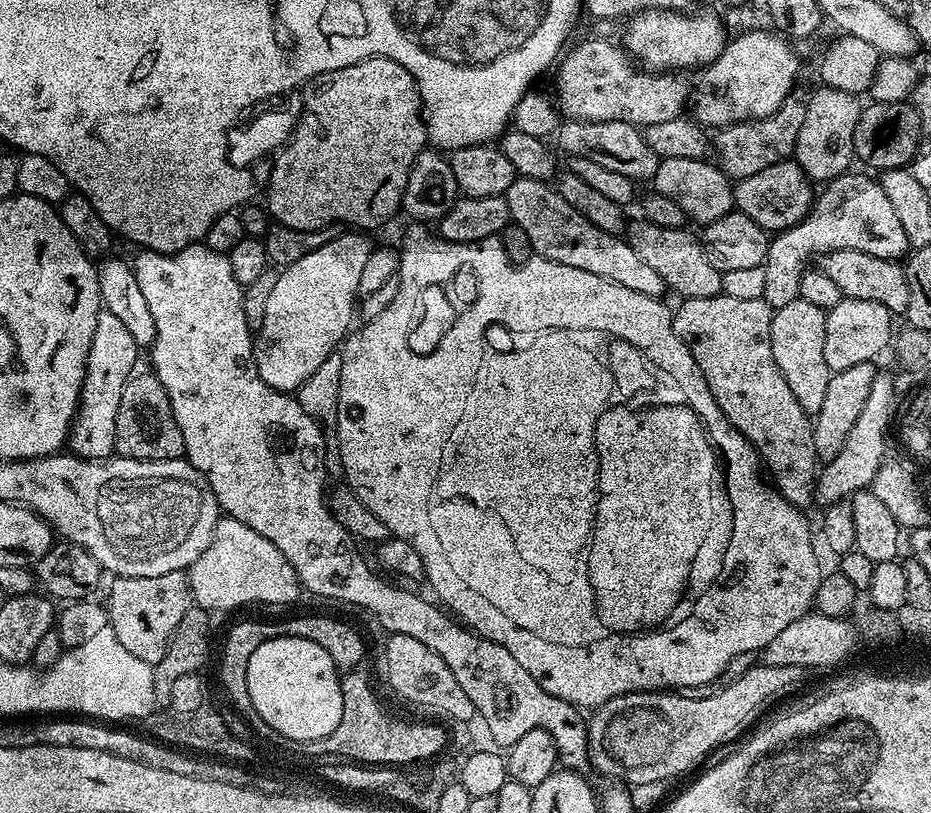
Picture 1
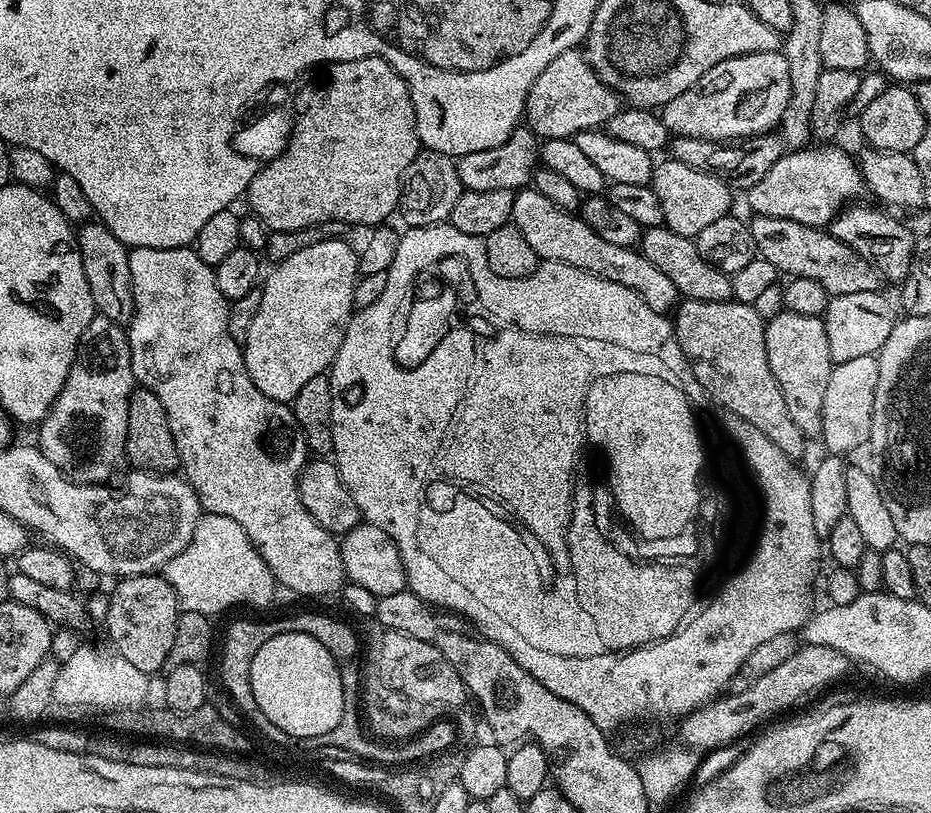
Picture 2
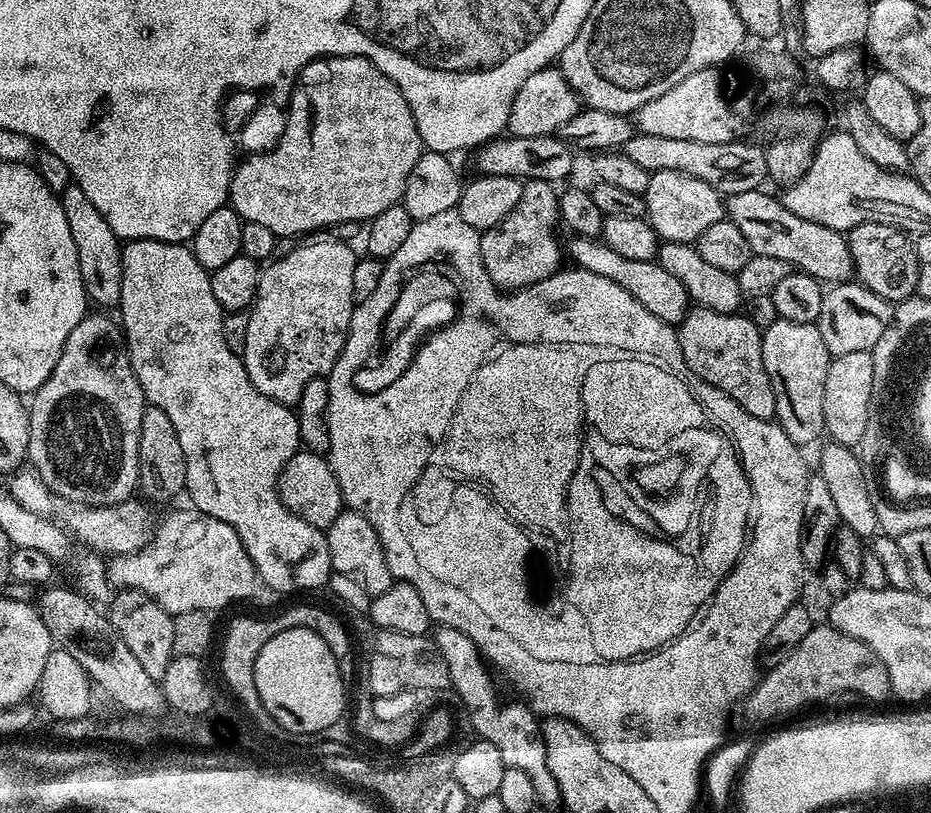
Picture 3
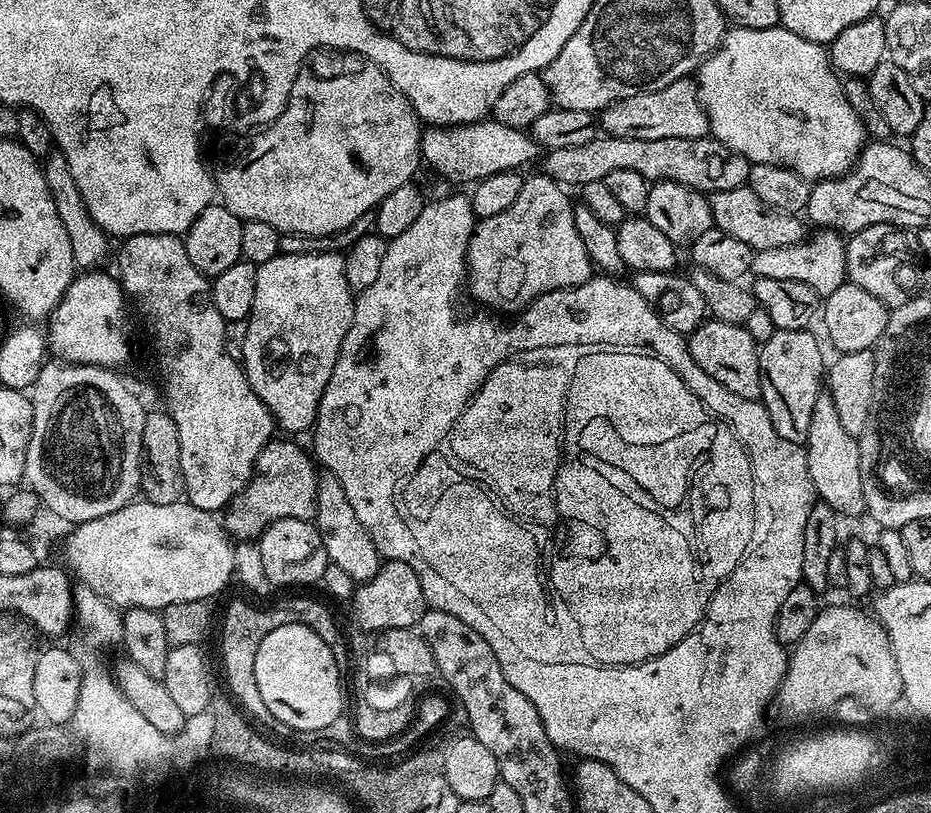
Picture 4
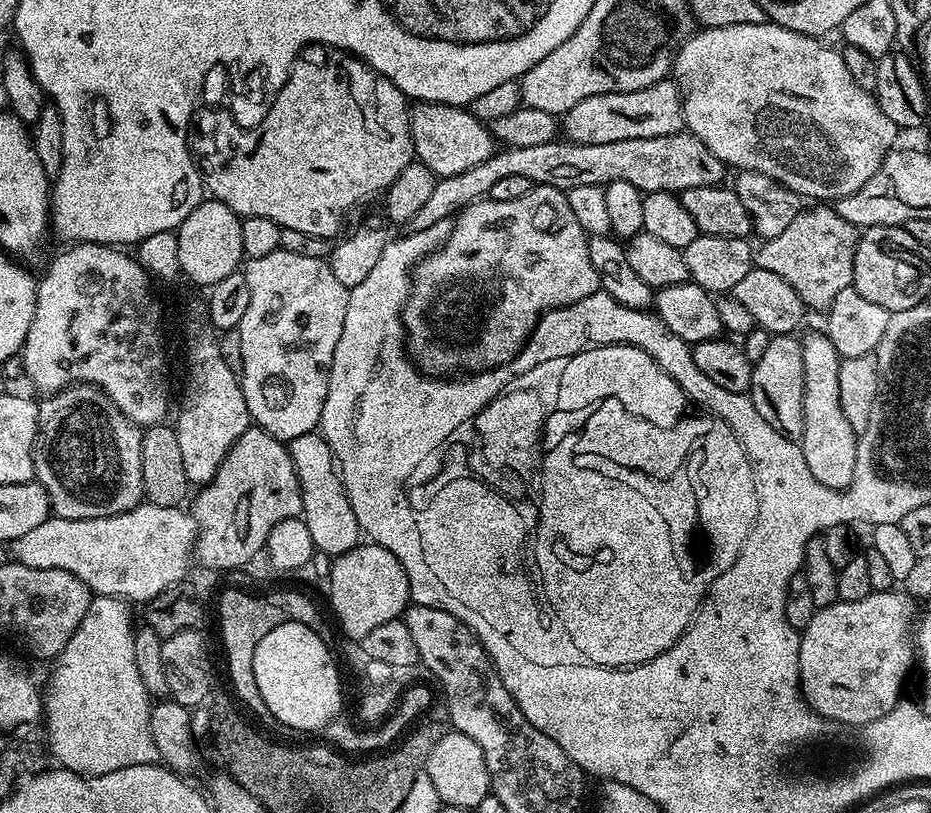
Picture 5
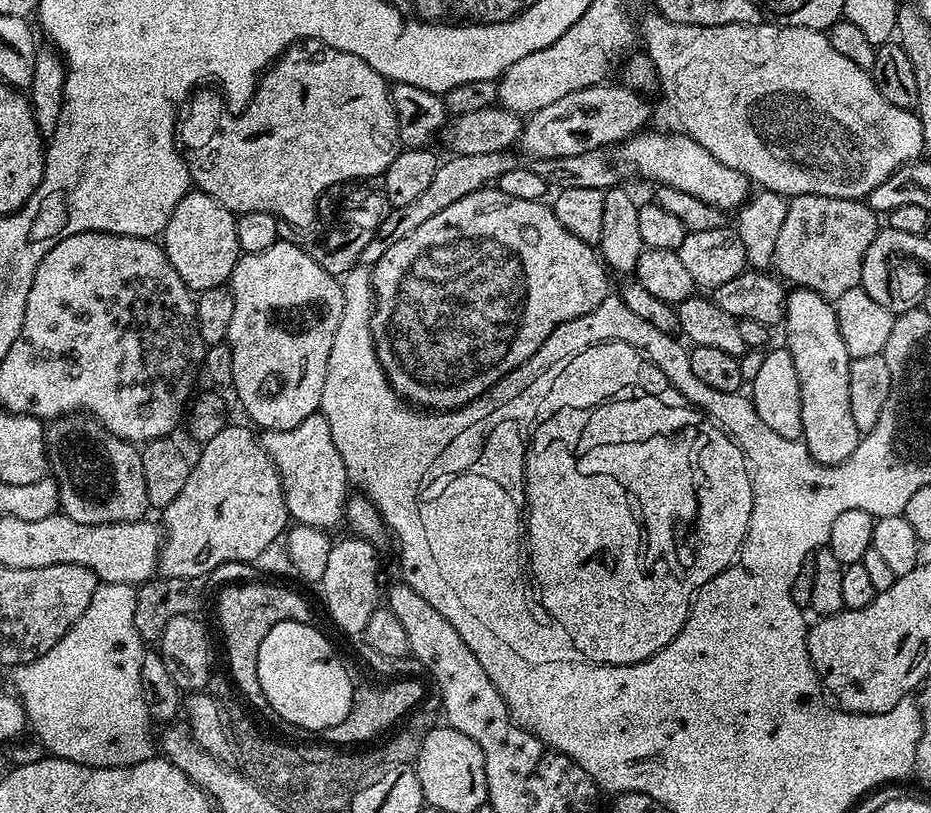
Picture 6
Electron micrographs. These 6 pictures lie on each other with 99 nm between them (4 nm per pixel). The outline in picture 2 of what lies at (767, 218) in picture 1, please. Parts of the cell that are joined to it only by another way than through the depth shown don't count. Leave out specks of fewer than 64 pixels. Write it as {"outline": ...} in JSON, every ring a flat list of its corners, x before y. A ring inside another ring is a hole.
{"outline":[[809,146,799,150,785,151,774,166,770,166,770,171,754,182,754,186,747,189,748,204,757,216,769,216,770,218,786,218,794,222,802,222,811,228,824,228,831,225,832,219,849,207,850,202,857,199,859,192,865,191,864,176,860,173,859,163,848,152,843,152,840,148,828,148,832,146]]}

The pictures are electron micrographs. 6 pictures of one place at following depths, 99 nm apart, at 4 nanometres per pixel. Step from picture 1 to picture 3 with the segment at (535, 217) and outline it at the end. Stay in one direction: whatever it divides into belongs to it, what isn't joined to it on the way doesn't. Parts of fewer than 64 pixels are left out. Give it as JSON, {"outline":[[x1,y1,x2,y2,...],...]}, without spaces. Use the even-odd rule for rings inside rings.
{"outline":[[573,235,571,239,572,241,566,244,566,252,567,255,568,252,572,255,571,263,575,267,590,270,590,274,602,274,602,278,610,278,610,282,622,286,622,290,634,294,634,298,638,298,638,302,642,302,642,306,646,306,646,310,650,310,650,314,662,318,662,322,673,326,679,326,682,323,690,307,686,286,682,286,682,282,678,282,678,278,674,278,666,270,662,270,659,262,656,260,634,262,634,258,626,258,624,255,610,250,610,246,606,246,603,239,600,238]]}

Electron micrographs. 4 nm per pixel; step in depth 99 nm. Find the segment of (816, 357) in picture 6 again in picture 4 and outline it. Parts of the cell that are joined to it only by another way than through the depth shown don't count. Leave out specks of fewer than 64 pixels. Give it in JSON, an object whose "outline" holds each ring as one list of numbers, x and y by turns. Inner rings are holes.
{"outline":[[821,394,814,402,814,412,810,414,810,430,802,447,810,470,812,488,817,497,823,503,830,505,841,517,860,515,863,517,866,509,864,507,864,467,860,461,860,441,857,437,846,434,846,429,842,427,842,422,838,419,838,410,834,410,834,404,827,394]]}

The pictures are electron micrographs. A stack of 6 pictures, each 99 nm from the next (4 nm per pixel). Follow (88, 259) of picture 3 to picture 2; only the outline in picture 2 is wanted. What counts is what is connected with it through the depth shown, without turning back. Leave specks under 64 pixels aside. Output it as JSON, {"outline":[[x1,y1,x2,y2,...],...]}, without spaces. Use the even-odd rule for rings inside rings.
{"outline":[[88,222,79,229,78,247,82,254,82,270,86,274,86,282,90,282,90,294,94,298,94,306,99,315,110,318,115,324,124,326,132,319,134,298,132,297,132,279,130,278,129,249,102,223]]}

